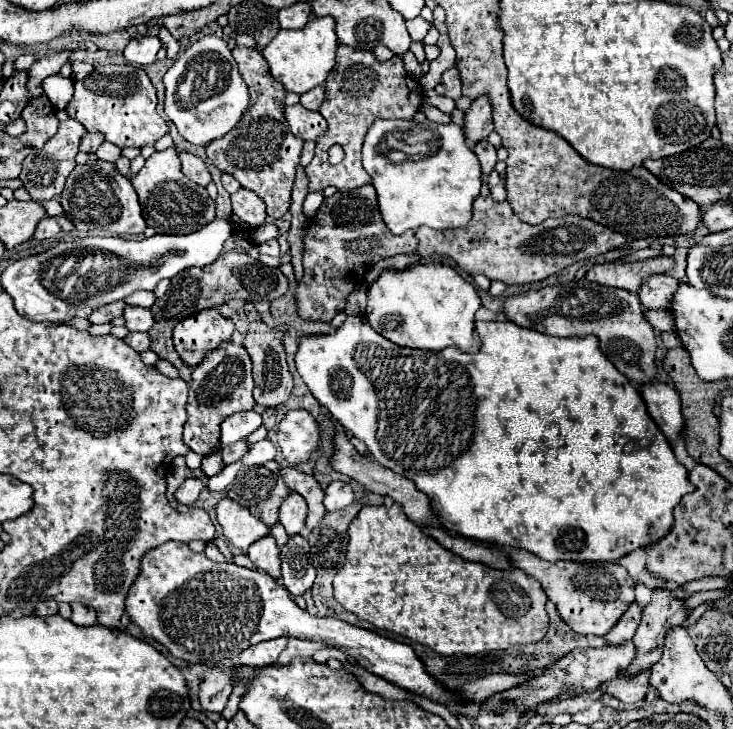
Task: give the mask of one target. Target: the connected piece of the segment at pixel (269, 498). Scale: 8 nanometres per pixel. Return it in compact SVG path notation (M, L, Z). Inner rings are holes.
M247 469L247 475L237 475L235 483L229 487L227 497L247 507L269 527L279 519L279 507L289 495L287 485L279 473L269 469Z

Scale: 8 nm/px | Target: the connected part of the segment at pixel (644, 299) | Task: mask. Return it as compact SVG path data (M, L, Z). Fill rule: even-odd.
M655 275L649 277L647 283L643 283L639 291L639 299L643 307L647 309L669 309L671 297L675 297L675 287L679 287L681 281L669 275Z

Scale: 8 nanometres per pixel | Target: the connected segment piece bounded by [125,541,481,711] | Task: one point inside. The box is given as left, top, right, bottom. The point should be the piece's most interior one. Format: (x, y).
(204, 612)

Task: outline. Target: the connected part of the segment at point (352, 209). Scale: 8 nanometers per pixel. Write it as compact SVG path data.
M363 185L355 191L337 191L327 197L317 215L307 223L303 243L305 275L295 289L295 297L299 303L299 315L311 321L331 321L343 311L357 281L363 279L365 271L377 261L417 251L417 237L413 231L405 231L403 235L391 235L391 231L387 231L371 185Z

